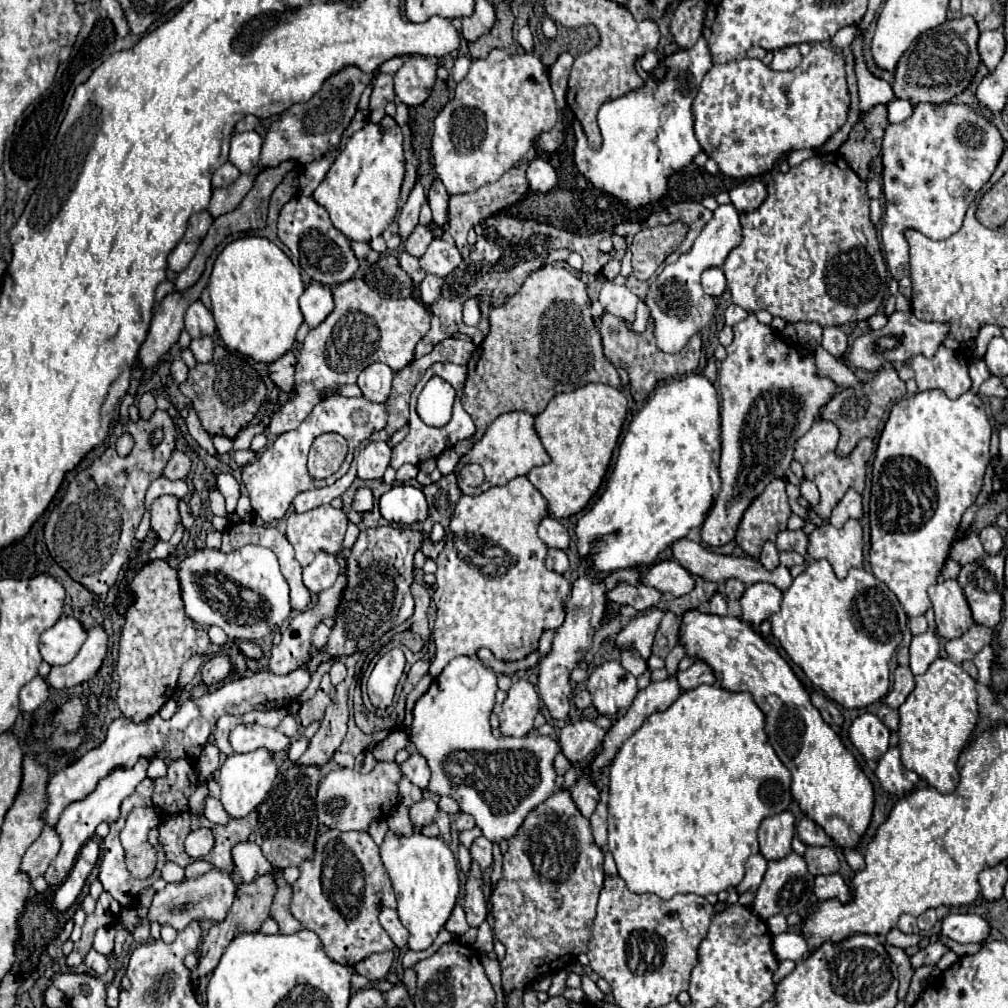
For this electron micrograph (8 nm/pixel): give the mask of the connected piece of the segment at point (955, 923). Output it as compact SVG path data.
M950 913L942 919L942 935L958 943L982 943L990 933L986 919L978 915Z

